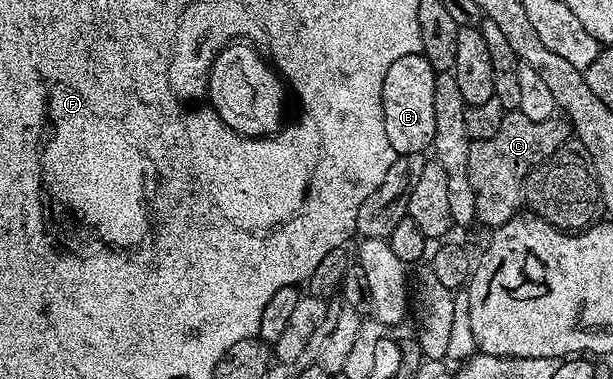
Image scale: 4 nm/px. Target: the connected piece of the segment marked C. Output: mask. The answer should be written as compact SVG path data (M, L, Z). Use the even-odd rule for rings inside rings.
M517 110L504 115L501 130L488 140L476 140L469 150L469 186L473 186L475 220L494 230L520 215L524 207L523 183L538 164L556 155L563 144L563 128L558 119L533 122ZM520 207L520 208L519 208Z

